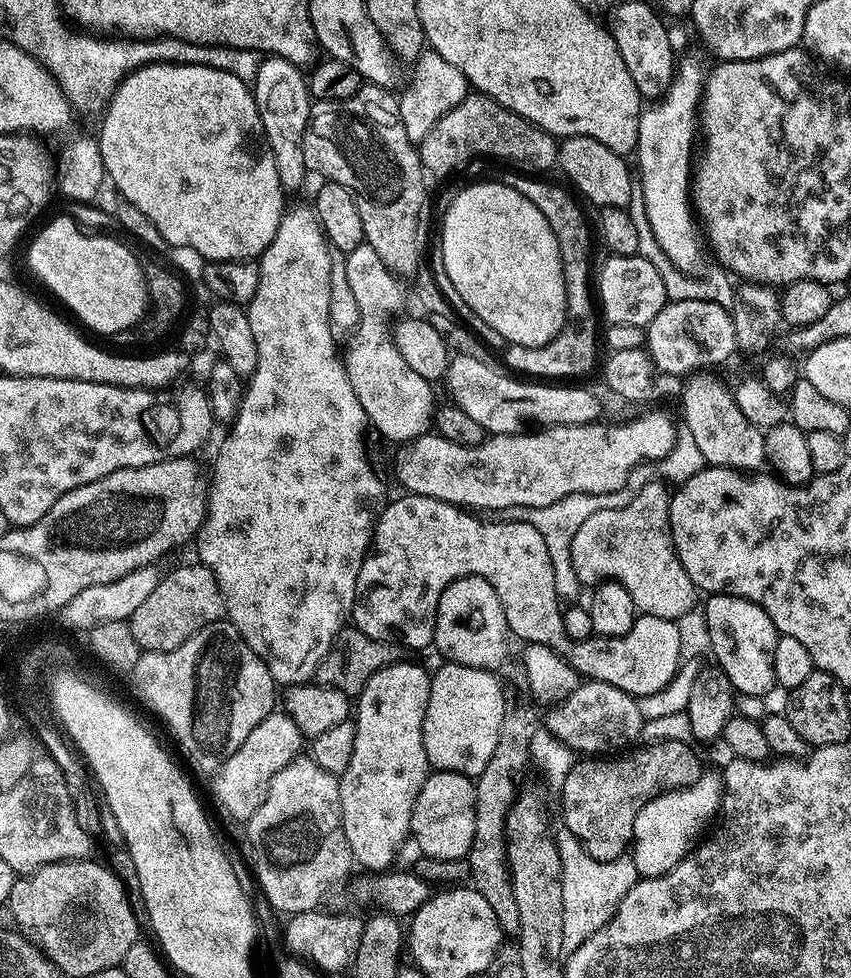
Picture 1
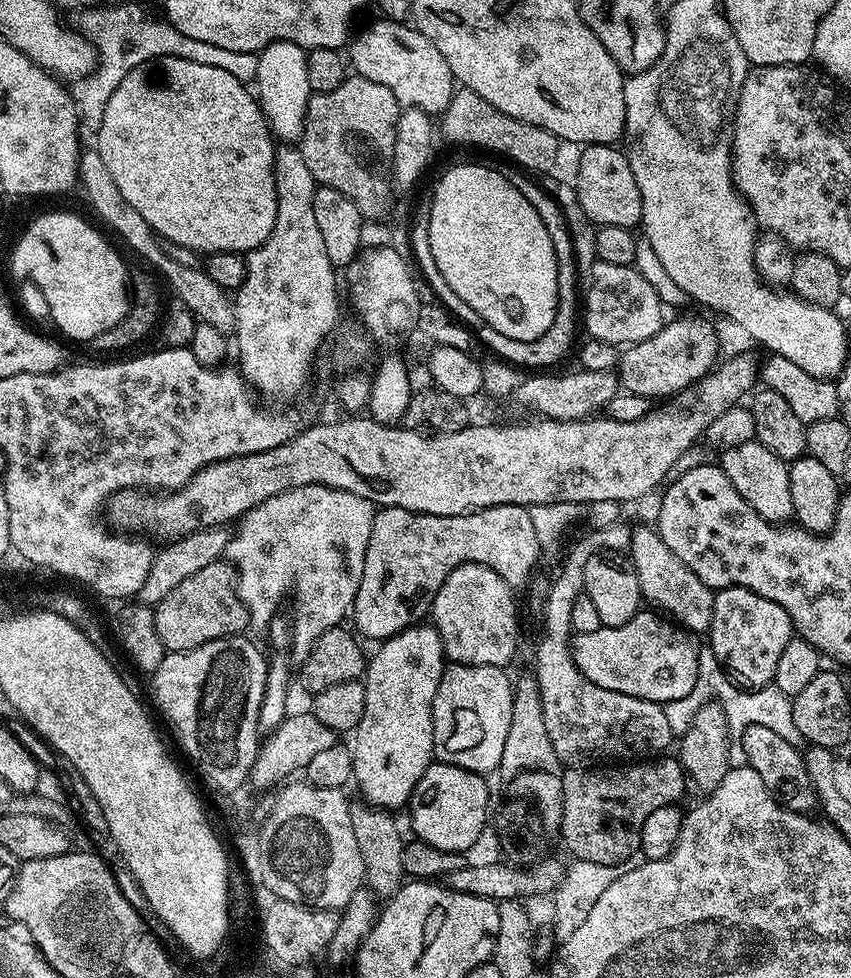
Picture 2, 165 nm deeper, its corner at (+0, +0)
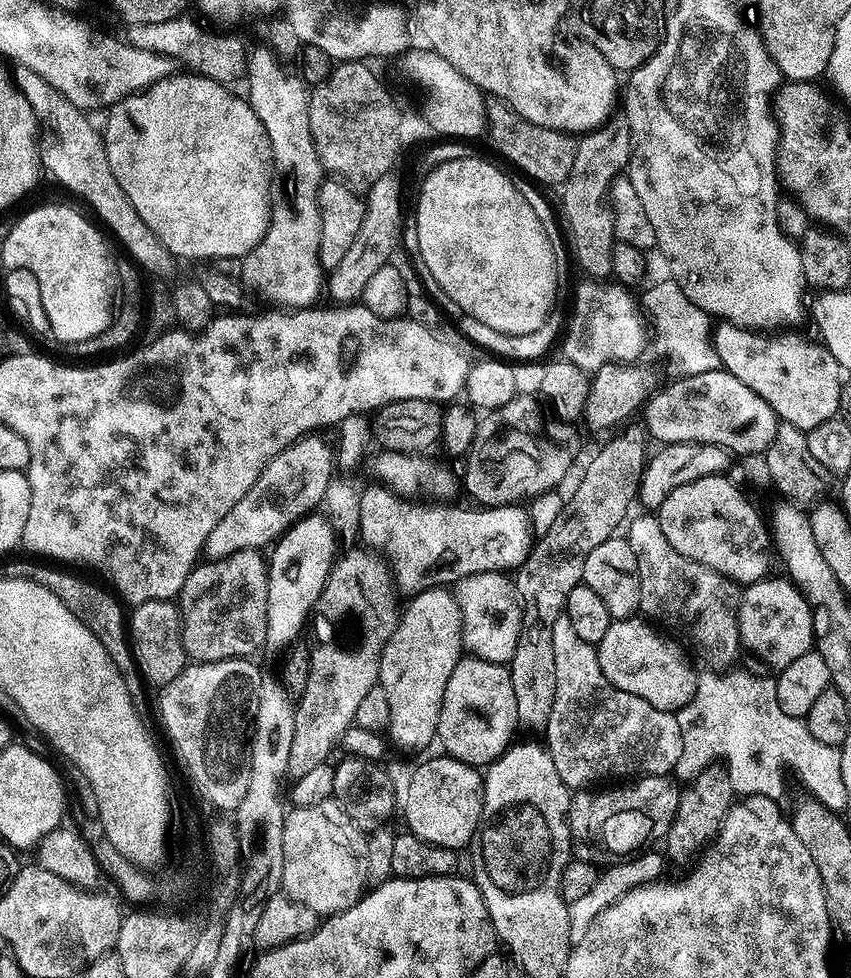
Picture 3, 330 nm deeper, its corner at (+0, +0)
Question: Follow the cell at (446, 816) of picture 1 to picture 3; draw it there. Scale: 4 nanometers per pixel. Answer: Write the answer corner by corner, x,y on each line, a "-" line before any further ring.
439,754
433,760
424,760
412,772
408,789
402,792
402,812
407,831
426,842
457,850
471,845
480,826
484,805
484,781
473,765

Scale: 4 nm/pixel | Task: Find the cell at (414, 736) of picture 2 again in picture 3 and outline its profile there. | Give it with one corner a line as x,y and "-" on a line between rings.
447,587
427,588
407,601
400,624
392,632
382,652
379,687
388,698
391,720
387,735
406,748
422,748
437,739
436,727
442,710
446,682
465,651
462,634
462,610
455,591

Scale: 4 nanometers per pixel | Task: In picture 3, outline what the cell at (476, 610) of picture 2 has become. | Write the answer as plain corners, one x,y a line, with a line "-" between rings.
504,572
470,574
454,585
456,601
462,610
464,647
473,656
486,662
509,665
518,650
518,634
522,630
520,595
511,575

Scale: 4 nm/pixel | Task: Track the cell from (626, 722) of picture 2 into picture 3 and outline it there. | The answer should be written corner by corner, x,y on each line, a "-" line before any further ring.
560,616
558,622
554,622
554,706
546,725
546,747
550,758
554,758
554,767
562,782
566,782
569,790
580,790
595,785
592,784
595,780
620,782
625,778
675,773
678,758
682,758
682,730
675,715
650,706
650,702
642,702
642,698
634,694
626,694
626,690
615,688
606,674
602,674
596,655
584,656
584,652
586,646
582,638
578,638
567,616

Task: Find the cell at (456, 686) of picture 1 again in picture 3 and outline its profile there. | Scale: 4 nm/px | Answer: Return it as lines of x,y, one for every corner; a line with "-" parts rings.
465,655
458,666
454,666
454,674
450,674
450,682
446,682
446,694
442,694
436,735
439,743
444,743
443,751
464,764
493,764
510,746
512,727
517,724
518,701
514,698
507,667

